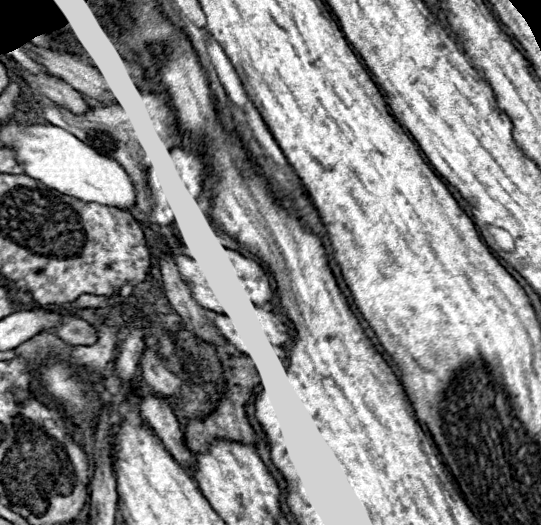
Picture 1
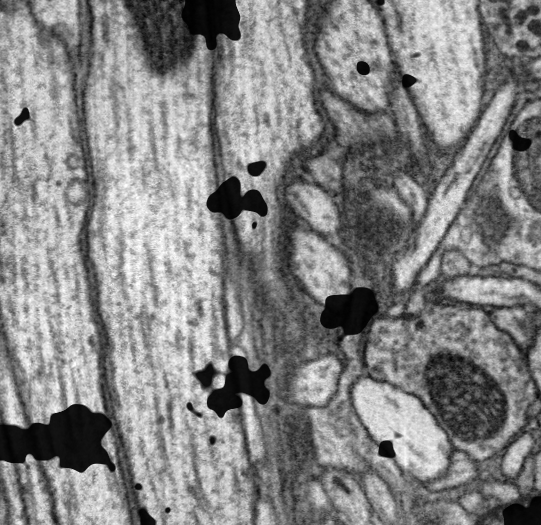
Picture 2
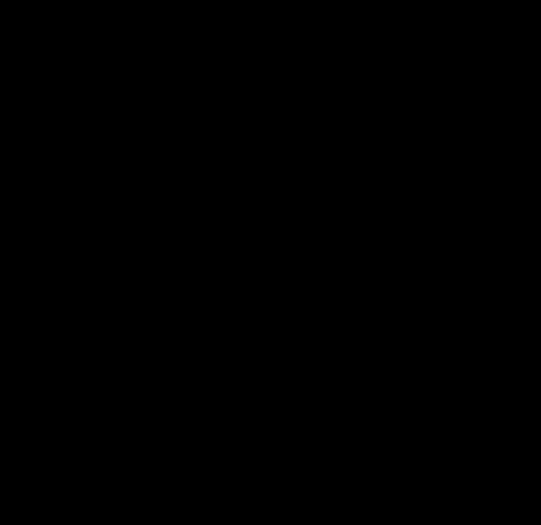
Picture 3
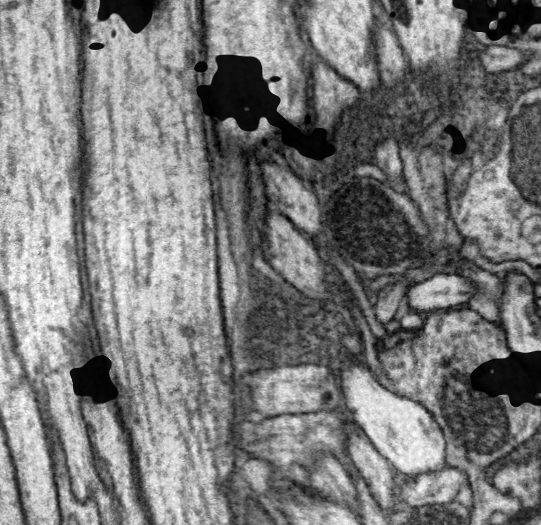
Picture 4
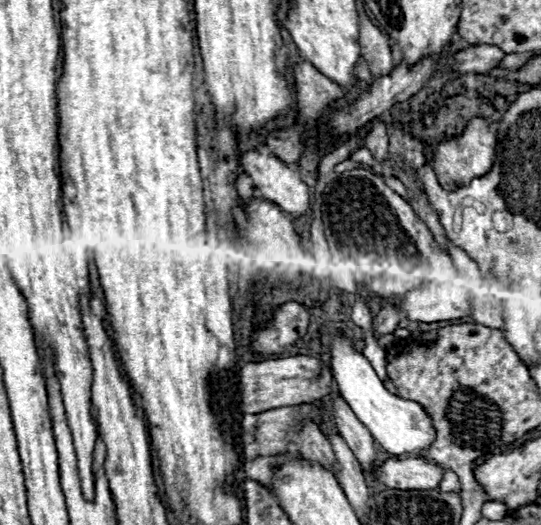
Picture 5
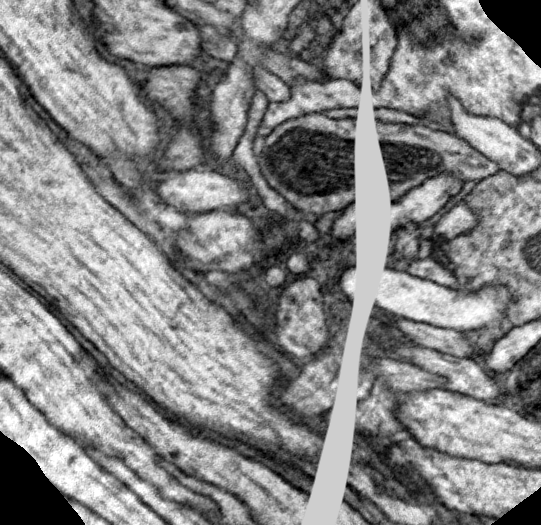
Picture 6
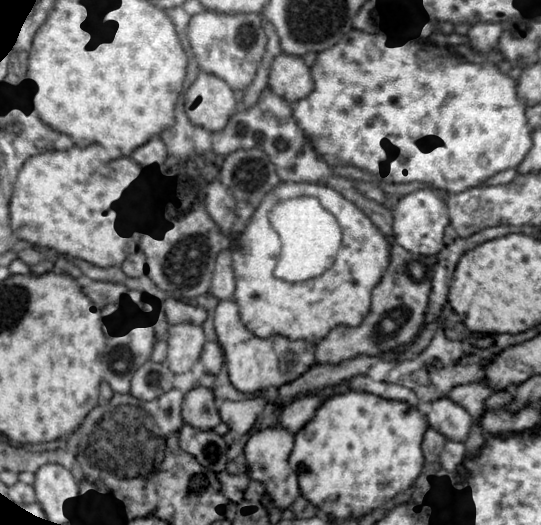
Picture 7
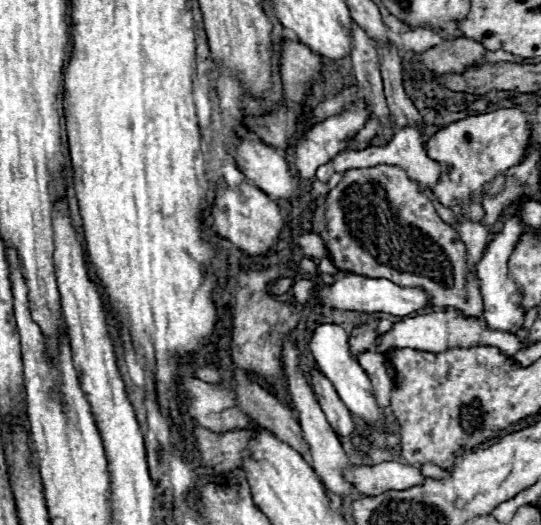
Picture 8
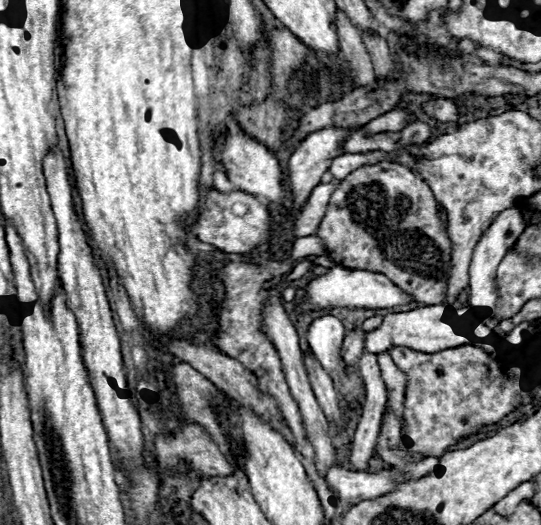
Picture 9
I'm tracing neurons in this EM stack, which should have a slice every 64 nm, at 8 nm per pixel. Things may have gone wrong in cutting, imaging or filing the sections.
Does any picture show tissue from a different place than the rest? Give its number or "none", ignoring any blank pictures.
7

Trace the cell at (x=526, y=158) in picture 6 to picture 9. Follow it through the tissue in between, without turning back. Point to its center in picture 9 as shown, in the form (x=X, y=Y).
(x=495, y=243)

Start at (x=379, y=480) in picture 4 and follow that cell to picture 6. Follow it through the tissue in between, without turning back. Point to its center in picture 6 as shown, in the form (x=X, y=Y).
(x=453, y=343)

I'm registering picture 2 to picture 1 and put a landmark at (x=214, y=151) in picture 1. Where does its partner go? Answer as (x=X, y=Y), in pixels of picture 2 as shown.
(x=289, y=389)

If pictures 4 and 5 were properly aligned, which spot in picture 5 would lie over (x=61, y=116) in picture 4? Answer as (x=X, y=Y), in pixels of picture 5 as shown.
(x=43, y=118)

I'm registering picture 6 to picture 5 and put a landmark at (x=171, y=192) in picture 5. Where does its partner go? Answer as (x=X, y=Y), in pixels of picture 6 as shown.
(x=136, y=262)

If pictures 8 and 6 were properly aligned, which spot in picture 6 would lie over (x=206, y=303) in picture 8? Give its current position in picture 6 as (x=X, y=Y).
(x=228, y=338)

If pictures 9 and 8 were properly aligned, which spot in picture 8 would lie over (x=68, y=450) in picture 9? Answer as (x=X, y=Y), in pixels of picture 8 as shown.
(x=66, y=455)

